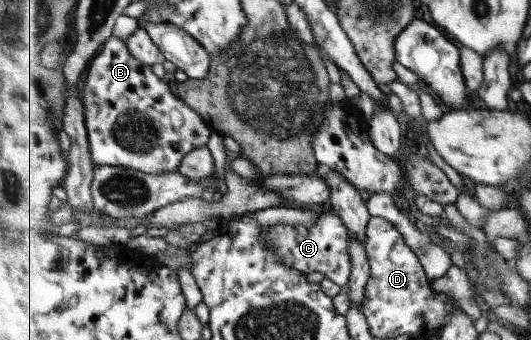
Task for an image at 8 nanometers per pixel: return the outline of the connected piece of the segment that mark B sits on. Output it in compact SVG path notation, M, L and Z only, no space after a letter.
M111 36L88 66L83 88L83 105L90 150L96 165L133 168L147 174L178 172L183 158L209 143L214 132L203 116L177 95L166 80L151 71L151 64L137 59L121 39Z

